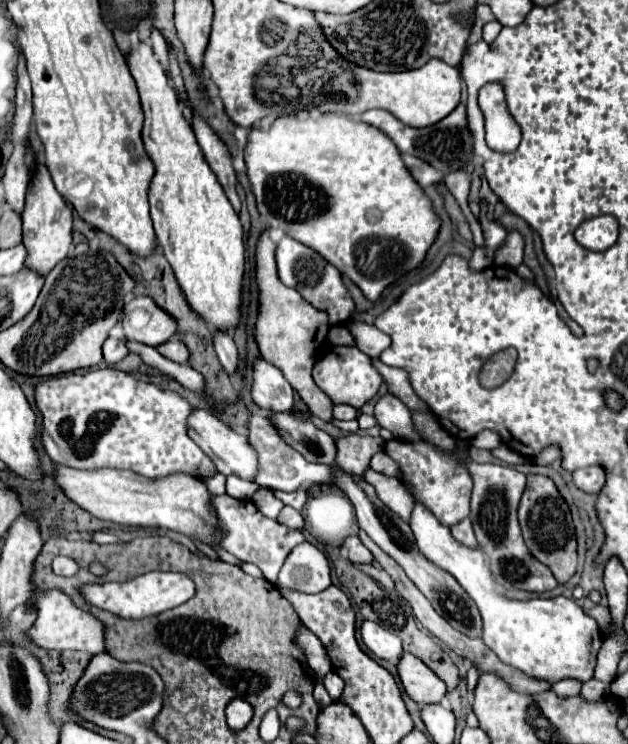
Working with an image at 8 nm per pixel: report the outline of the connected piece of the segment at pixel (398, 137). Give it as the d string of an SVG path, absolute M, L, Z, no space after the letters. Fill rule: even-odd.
M458 104L444 120L436 122L434 126L426 126L426 128L406 126L400 120L396 120L390 112L384 112L384 110L368 110L362 114L362 120L382 130L398 146L400 152L412 154L444 174L462 170L472 160L472 132L468 130L468 114L466 114L464 104Z

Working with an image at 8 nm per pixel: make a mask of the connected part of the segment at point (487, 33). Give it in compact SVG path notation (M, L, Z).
M498 20L484 24L484 41L488 42L488 44L494 42L494 38L497 38L500 30L502 30L502 24Z

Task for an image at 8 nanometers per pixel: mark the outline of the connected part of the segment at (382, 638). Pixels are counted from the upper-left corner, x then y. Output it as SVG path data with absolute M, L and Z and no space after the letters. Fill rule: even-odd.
M364 620L360 632L362 632L364 646L376 658L382 658L382 660L388 660L394 664L398 662L398 658L402 656L402 642L398 636L390 634L388 630L384 630L382 626L378 626L376 622L370 622L370 620Z

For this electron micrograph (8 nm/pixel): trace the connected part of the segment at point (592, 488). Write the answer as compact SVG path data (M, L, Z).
M590 466L586 470L576 470L572 478L576 488L586 494L598 494L604 486L604 472L602 468L596 468L596 466Z

